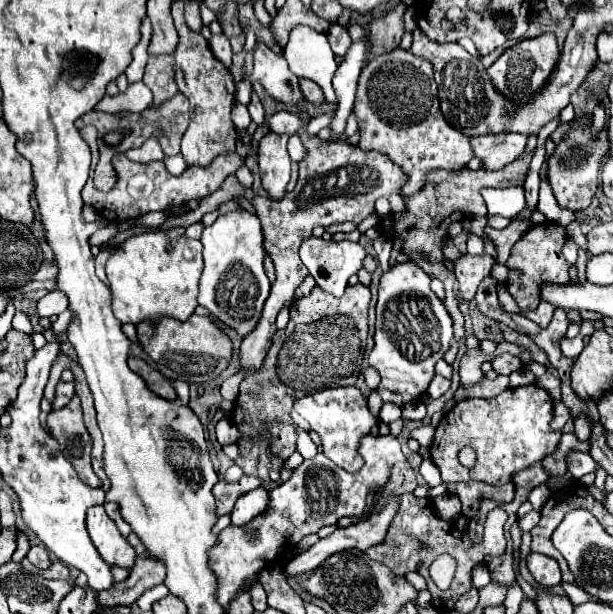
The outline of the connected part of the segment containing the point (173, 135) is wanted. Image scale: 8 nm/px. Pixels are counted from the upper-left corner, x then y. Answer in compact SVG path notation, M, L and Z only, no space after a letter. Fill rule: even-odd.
M178 93L176 97L172 97L170 101L166 101L160 107L148 107L142 113L130 113L130 111L120 111L120 113L104 113L104 111L88 111L86 115L82 115L76 121L76 127L82 129L84 125L94 125L98 129L98 149L100 149L100 161L96 165L94 171L94 187L98 191L112 191L116 185L116 173L112 167L112 157L116 153L124 153L132 147L140 147L148 137L158 137L162 143L162 149L166 155L178 155L180 153L180 141L182 135L186 133L190 123L190 115L188 115L188 99Z

